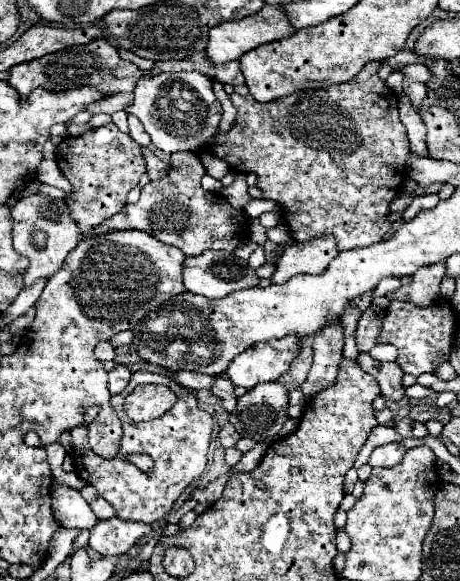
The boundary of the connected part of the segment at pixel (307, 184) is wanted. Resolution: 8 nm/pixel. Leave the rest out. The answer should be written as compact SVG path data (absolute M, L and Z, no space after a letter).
M368 63L352 81L342 83L342 85L332 85L326 89L308 89L308 91L298 91L294 95L276 99L272 103L258 103L252 95L238 95L232 93L232 105L238 105L238 117L236 117L236 125L224 133L224 141L222 135L214 135L208 143L208 153L218 155L220 159L224 157L224 161L228 161L228 165L238 167L238 171L242 173L256 173L256 177L260 177L258 181L258 189L262 189L264 199L276 201L278 205L282 205L282 221L290 227L290 233L296 241L308 241L312 237L322 237L332 233L336 237L338 243L338 251L346 251L346 249L356 249L356 247L368 247L372 243L380 243L384 239L386 233L392 231L392 223L388 221L390 215L390 203L394 201L394 197L400 195L400 189L404 187L406 175L404 175L404 167L406 167L406 159L410 155L410 143L406 137L406 127L402 125L400 117L398 117L398 95L388 89L388 85L378 77L378 67L380 63Z

